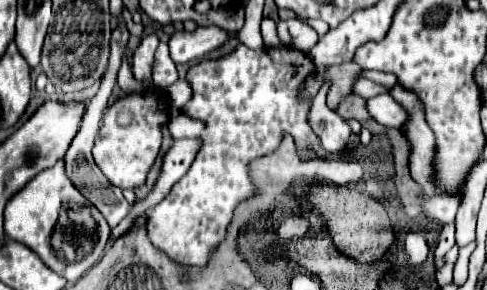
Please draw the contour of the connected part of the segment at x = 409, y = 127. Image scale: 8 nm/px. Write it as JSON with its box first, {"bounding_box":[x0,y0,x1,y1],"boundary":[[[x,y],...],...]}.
{"bounding_box":[389,86,435,188],"boundary":[[[393,86],[389,94],[407,110],[407,122],[403,124],[403,136],[409,142],[409,170],[411,178],[429,188],[433,174],[433,146],[435,136],[423,118],[423,104],[413,92],[407,92],[403,86]]]}

